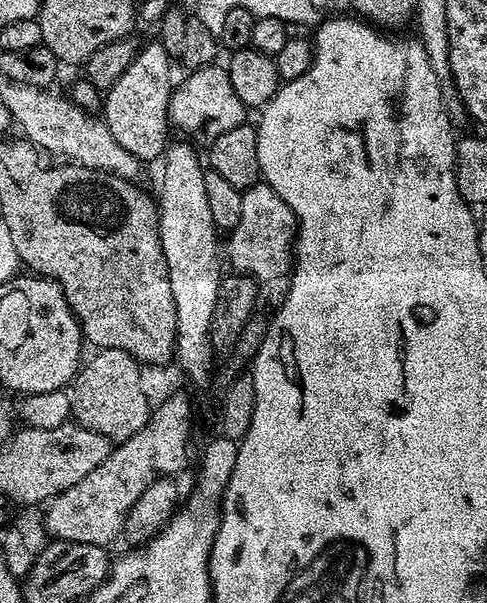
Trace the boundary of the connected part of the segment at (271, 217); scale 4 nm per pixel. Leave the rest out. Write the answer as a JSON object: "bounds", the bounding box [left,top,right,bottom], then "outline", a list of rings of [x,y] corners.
{"bounds":[224,180,298,284],"outline":[[[265,180],[249,186],[242,191],[240,200],[240,224],[229,231],[230,243],[225,243],[224,254],[235,271],[246,274],[259,284],[274,282],[277,278],[285,279],[291,273],[296,261],[296,239],[298,237],[298,218],[276,196],[276,192]]]}

